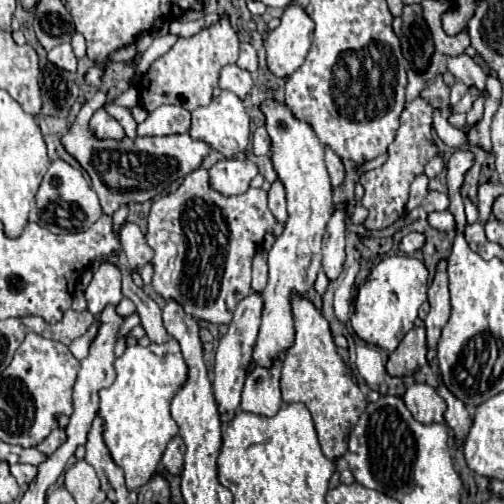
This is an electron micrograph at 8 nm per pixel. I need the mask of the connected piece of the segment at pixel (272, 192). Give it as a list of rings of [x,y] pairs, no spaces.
[[[280,180],[272,182],[270,190],[268,190],[268,208],[272,210],[272,214],[276,216],[276,220],[286,222],[286,198],[284,198],[284,186]]]

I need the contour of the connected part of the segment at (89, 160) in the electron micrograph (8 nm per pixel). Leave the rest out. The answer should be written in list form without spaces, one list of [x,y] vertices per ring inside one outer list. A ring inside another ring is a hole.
[[[90,100],[80,110],[72,128],[62,136],[64,148],[82,164],[82,168],[92,178],[92,188],[100,198],[100,206],[106,216],[112,216],[120,204],[146,202],[164,192],[174,180],[200,168],[204,158],[212,152],[212,146],[204,140],[194,140],[190,134],[162,136],[162,138],[142,138],[136,140],[96,140],[88,132],[90,116],[100,108],[100,102]]]

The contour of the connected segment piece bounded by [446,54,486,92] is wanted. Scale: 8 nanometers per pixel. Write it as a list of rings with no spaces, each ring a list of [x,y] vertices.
[[[460,54],[460,56],[446,56],[448,60],[448,70],[456,76],[456,80],[464,82],[466,86],[474,86],[478,88],[480,92],[486,90],[486,74],[484,70],[466,54]]]

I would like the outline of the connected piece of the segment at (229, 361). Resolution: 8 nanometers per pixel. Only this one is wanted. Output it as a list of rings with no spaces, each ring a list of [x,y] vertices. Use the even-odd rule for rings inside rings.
[[[252,292],[246,298],[242,298],[234,310],[234,318],[230,322],[228,332],[220,338],[220,344],[216,348],[216,366],[214,366],[214,396],[220,408],[220,418],[222,422],[230,422],[234,418],[236,410],[240,408],[240,392],[246,380],[246,366],[250,364],[252,358],[252,348],[256,344],[258,328],[260,328],[260,318],[262,318],[262,294]]]

